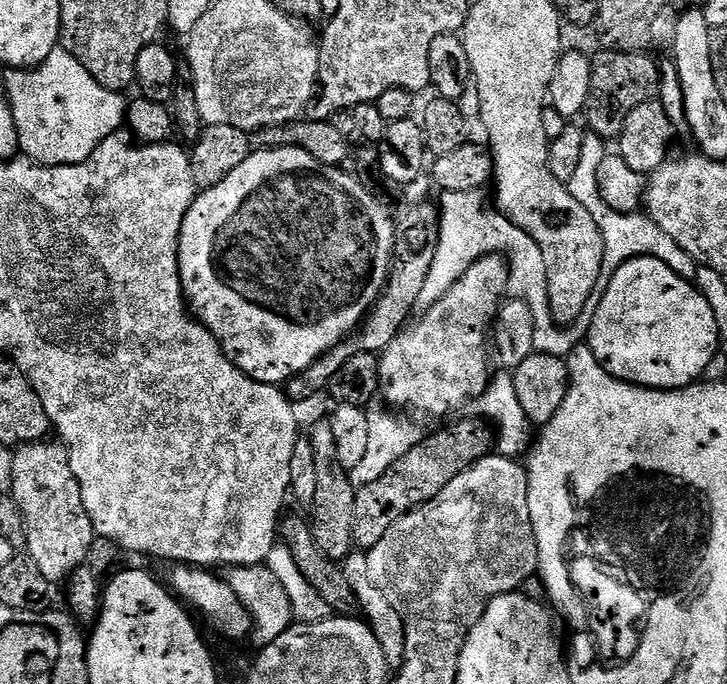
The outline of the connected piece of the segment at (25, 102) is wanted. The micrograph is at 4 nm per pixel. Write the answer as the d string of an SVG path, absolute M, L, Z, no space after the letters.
M58 46L34 68L12 70L3 91L12 108L14 126L20 139L19 151L37 164L48 167L81 164L98 150L108 136L121 131L126 120L126 100L121 93L106 90L62 46Z

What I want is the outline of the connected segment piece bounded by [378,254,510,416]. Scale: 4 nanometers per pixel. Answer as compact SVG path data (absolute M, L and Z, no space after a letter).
M503 255L483 256L478 262L474 262L470 266L470 270L466 270L466 274L462 274L462 278L458 278L458 282L454 282L454 286L450 286L450 290L438 302L434 302L429 308L423 309L416 319L413 319L398 335L394 338L384 352L379 353L380 362L380 392L385 396L392 405L397 409L408 407L413 408L416 412L425 412L428 416L444 416L447 412L454 412L463 404L471 405L477 396L481 396L488 388L490 379L490 371L488 372L488 356L490 360L490 333L492 325L495 321L497 312L500 311L500 305L505 299L506 293L510 288L510 265Z

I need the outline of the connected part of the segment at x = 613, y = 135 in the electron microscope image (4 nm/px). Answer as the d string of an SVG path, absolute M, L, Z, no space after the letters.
M600 50L595 57L591 57L592 77L590 78L590 94L582 113L582 120L588 123L587 131L594 136L601 136L605 142L612 142L617 139L630 114L630 110L635 110L642 106L642 102L657 99L660 91L660 69L661 65L654 57L648 56L647 51L639 52L613 52Z

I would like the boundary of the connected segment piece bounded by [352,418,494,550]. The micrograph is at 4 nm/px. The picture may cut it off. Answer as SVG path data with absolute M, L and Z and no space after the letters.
M483 419L456 420L449 428L440 428L437 432L425 435L418 443L413 444L402 458L392 460L389 468L381 476L373 478L369 484L360 484L356 490L356 509L352 523L352 542L357 549L372 548L390 530L390 526L398 518L402 518L421 504L428 504L458 474L462 474L470 466L474 466L489 455L494 448L494 432Z

